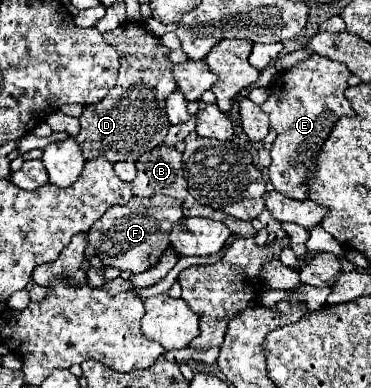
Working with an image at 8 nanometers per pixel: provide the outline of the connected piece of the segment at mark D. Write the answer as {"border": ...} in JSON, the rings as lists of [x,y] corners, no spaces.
{"border":[[[124,23],[118,29],[106,31],[104,41],[114,45],[120,57],[120,73],[116,87],[96,105],[86,105],[80,115],[80,133],[74,137],[86,161],[106,157],[110,163],[136,161],[142,153],[160,145],[168,133],[164,99],[176,89],[172,63],[166,59],[168,49],[158,45],[140,23]]]}

